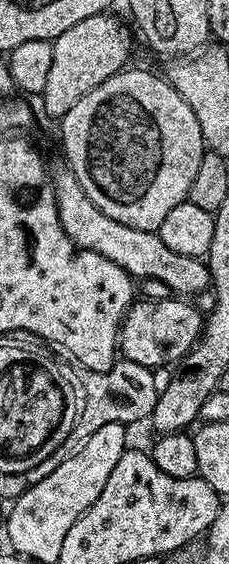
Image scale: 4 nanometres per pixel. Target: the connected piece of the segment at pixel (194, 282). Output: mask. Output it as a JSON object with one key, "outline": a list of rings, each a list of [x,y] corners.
{"outline":[[[65,173],[62,179],[54,178],[52,185],[63,233],[67,233],[67,237],[78,249],[94,251],[99,253],[99,257],[107,257],[107,261],[115,261],[115,265],[133,276],[134,280],[154,279],[169,290],[166,292],[177,297],[193,297],[189,295],[210,290],[209,264],[204,258],[196,259],[184,253],[175,253],[175,249],[163,245],[156,231],[131,229],[131,225],[123,225],[107,217],[107,213],[103,213],[103,209],[99,209],[99,205],[95,205],[87,193],[83,193],[83,185],[79,185],[72,174]]]}

